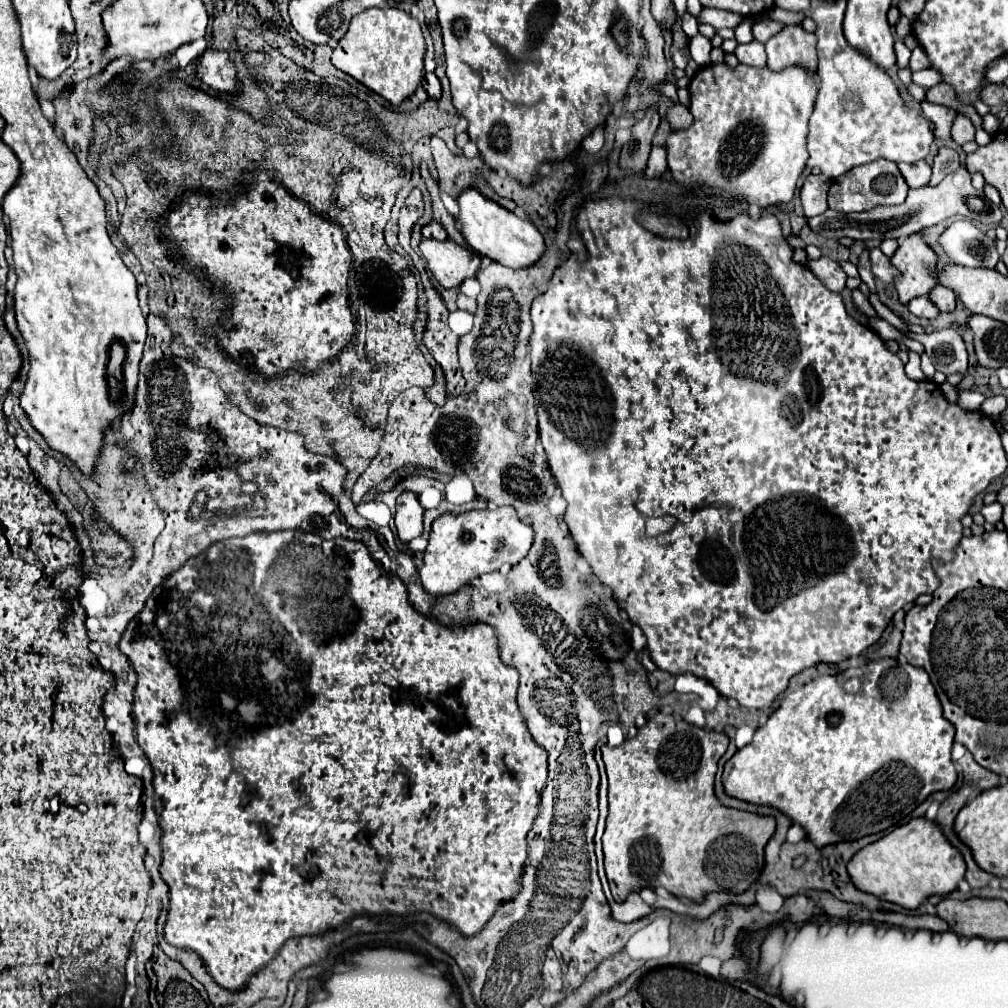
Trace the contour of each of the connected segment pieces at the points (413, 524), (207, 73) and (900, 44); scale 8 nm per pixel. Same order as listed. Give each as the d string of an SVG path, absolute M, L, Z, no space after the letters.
M404 491L398 497L396 515L394 515L400 541L408 543L422 533L422 517L424 517L424 509L422 509L418 497L412 491Z
M204 51L198 59L198 77L214 91L236 91L236 69L224 51Z
M900 39L894 43L894 49L896 49L896 65L898 65L898 69L906 69L912 52L904 45L904 41Z

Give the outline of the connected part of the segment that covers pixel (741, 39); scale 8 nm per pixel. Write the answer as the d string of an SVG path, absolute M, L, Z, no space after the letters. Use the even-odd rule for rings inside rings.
M742 19L738 25L736 25L736 41L738 43L750 43L754 41L754 35L752 35L752 21L750 19Z

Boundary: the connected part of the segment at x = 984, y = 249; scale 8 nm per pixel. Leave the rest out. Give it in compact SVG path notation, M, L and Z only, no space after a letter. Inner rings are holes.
M954 221L942 233L940 243L950 259L964 267L994 269L1000 259L994 241L986 233L976 229L970 221Z

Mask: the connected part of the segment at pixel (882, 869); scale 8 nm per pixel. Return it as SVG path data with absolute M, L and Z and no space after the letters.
M916 817L904 825L894 827L878 841L862 847L848 863L848 873L856 887L874 893L880 899L892 901L906 909L916 909L924 897L946 895L956 889L966 873L966 863L942 827L926 817Z

